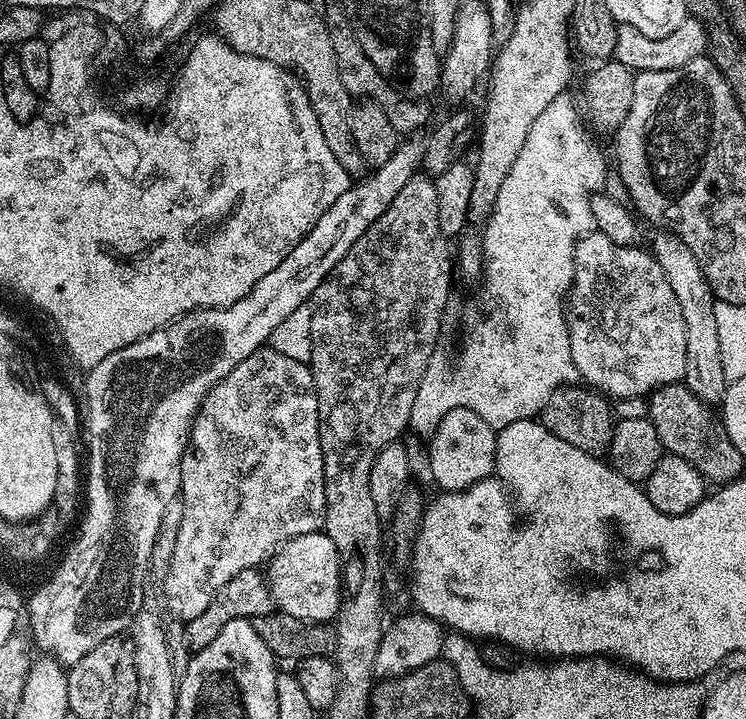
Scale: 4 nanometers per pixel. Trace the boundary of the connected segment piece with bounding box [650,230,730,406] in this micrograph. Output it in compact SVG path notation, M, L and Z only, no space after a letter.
M667 230L655 234L657 236L650 245L652 257L658 266L662 266L662 274L666 274L674 290L674 298L678 298L678 306L682 306L682 322L686 322L686 374L683 383L705 404L719 405L730 381L723 372L721 344L718 342L718 327L714 316L716 300L702 274L702 266L698 266L698 258L690 254L690 246L686 246Z

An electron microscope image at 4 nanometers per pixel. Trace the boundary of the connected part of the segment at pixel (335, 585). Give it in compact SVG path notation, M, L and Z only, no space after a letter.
M323 530L287 540L267 561L266 575L279 611L303 620L335 621L342 599L342 565L334 542Z

